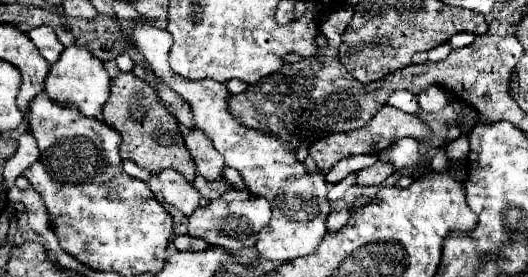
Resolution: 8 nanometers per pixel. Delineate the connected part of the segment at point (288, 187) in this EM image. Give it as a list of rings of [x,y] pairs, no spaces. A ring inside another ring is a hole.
[[[146,20],[134,24],[130,36],[134,48],[144,54],[146,62],[154,70],[158,78],[162,78],[178,96],[182,96],[194,114],[194,124],[202,128],[210,138],[214,148],[224,156],[226,166],[236,168],[246,182],[246,188],[254,196],[264,196],[272,206],[272,218],[266,228],[260,230],[256,250],[262,258],[268,260],[292,260],[296,256],[304,256],[320,244],[326,234],[326,216],[330,214],[330,200],[326,190],[326,180],[322,172],[306,172],[304,164],[296,158],[288,144],[278,140],[272,134],[262,134],[252,128],[244,128],[228,110],[228,96],[224,84],[214,80],[198,80],[188,82],[182,76],[174,74],[168,64],[168,52],[172,48],[172,34],[168,30],[160,30]]]

